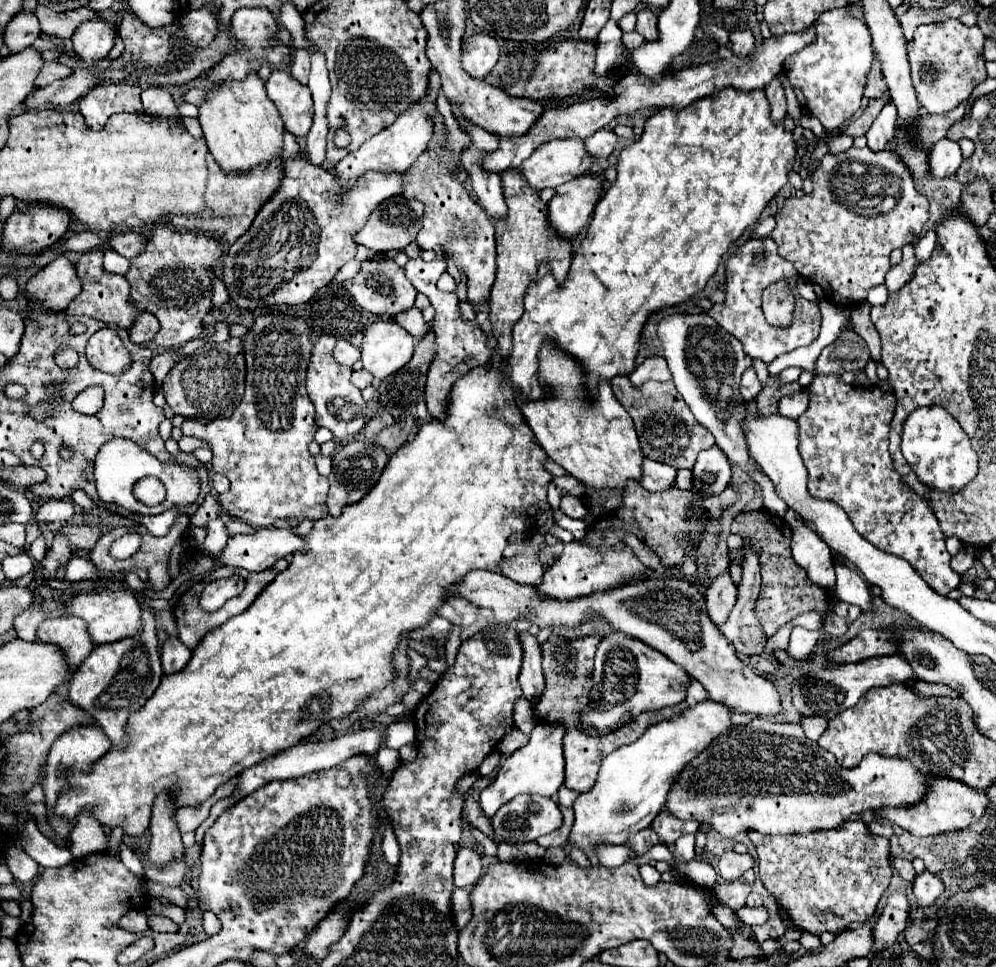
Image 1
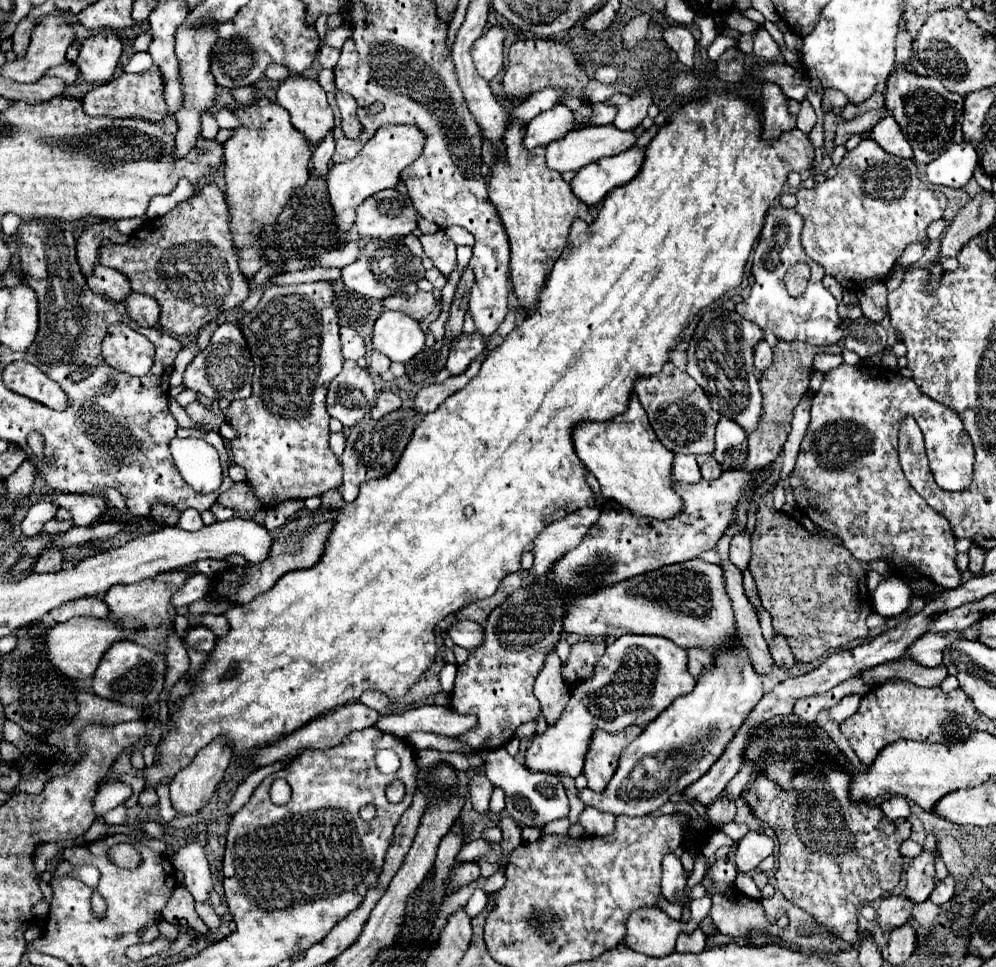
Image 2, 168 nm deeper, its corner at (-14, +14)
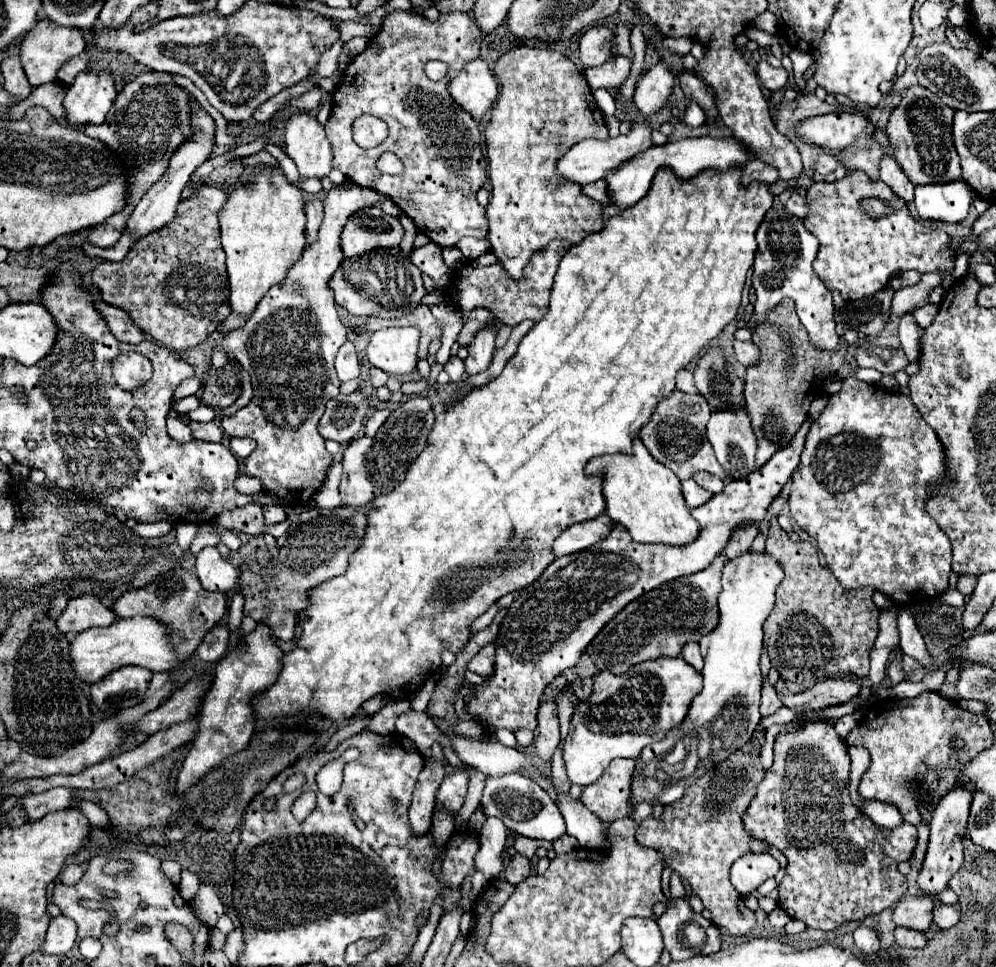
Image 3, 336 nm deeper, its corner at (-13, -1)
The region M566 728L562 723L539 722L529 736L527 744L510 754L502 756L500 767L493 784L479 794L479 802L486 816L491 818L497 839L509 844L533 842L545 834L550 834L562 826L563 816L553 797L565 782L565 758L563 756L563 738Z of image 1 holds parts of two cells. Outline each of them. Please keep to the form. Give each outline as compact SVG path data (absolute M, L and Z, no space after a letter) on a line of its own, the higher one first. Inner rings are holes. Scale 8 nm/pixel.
M539 722L529 736L527 744L510 754L502 756L500 767L493 784L488 786L479 794L479 802L486 816L492 819L496 811L512 798L524 794L538 794L539 796L554 797L565 782L565 758L563 756L563 738L566 735L566 728L562 723Z
M524 794L512 798L502 804L491 819L497 839L501 838L509 844L533 842L545 834L550 834L562 826L563 816L553 797L538 794Z

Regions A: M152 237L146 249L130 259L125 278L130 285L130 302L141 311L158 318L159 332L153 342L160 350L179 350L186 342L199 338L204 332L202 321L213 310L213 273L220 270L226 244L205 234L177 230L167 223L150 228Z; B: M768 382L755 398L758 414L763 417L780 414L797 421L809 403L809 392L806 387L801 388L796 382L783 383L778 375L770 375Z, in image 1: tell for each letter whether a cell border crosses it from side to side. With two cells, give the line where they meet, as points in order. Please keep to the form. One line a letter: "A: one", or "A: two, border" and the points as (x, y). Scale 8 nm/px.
A: one
B: two, border (803, 388), (783, 396), (778, 401), (779, 412)

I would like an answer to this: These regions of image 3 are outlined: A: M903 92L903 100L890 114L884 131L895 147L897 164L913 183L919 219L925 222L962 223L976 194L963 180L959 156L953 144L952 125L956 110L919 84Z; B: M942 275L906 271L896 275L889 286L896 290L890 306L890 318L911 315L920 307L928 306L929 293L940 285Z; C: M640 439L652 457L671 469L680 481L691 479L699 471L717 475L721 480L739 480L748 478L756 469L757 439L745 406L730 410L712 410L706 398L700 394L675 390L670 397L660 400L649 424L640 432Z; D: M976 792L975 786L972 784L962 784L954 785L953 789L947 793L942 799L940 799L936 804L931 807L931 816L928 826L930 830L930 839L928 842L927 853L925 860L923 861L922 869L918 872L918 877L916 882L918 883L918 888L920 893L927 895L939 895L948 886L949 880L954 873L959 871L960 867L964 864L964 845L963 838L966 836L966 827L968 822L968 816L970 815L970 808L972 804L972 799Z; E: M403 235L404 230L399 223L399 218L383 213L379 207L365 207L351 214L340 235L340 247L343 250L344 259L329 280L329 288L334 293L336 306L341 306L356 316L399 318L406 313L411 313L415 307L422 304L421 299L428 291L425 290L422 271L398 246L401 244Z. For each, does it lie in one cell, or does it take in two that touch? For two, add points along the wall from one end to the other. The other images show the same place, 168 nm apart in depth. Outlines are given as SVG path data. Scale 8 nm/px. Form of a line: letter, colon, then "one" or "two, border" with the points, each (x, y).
A: two, border (962, 180), (955, 179), (950, 182), (917, 184), (914, 186)
B: two, border (922, 274), (918, 283), (903, 286), (896, 290)
C: two, border (712, 410), (706, 422), (705, 434), (712, 446), (715, 458), (727, 478)
D: one
E: two, border (397, 246), (371, 249), (363, 254), (344, 258)

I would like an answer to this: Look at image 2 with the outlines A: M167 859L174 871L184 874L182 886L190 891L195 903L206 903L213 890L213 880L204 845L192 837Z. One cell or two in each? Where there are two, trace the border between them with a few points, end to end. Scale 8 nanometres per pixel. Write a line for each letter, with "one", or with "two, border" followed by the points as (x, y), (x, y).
A: one

